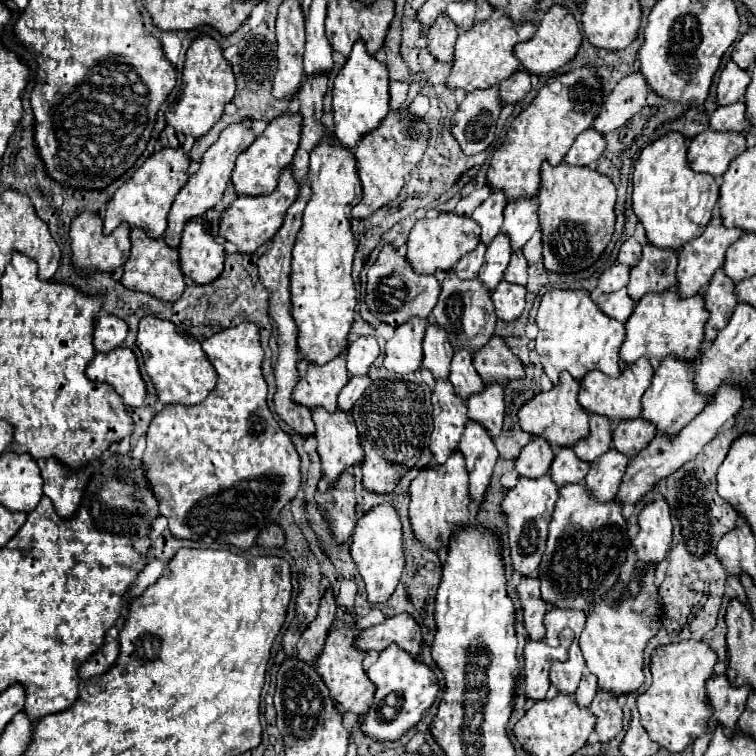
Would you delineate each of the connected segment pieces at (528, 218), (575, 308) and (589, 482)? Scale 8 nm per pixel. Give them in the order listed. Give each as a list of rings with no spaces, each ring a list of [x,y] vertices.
[[[520,198],[520,202],[510,202],[504,208],[504,224],[500,232],[510,238],[512,252],[522,250],[522,246],[532,238],[536,230],[536,198]]]
[[[552,290],[544,294],[538,316],[538,336],[532,350],[540,356],[540,364],[552,384],[558,384],[558,378],[564,370],[572,374],[574,380],[582,380],[590,370],[600,370],[610,378],[620,374],[618,350],[624,342],[624,326],[612,322],[606,314],[600,314],[600,308],[592,302],[590,294],[584,290]]]
[[[608,450],[608,454],[596,458],[596,462],[590,464],[590,472],[584,478],[588,494],[596,502],[614,500],[626,466],[628,458],[624,458],[624,454],[616,454],[614,450]]]

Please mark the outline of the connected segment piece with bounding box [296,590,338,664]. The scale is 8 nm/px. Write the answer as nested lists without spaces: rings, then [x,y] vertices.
[[[328,590],[324,596],[322,596],[322,602],[320,602],[320,612],[316,616],[316,620],[302,632],[298,644],[296,644],[296,658],[302,660],[302,662],[308,662],[312,664],[320,652],[322,652],[322,646],[326,642],[326,636],[330,632],[330,626],[336,618],[336,600],[334,600],[334,594],[332,590]]]

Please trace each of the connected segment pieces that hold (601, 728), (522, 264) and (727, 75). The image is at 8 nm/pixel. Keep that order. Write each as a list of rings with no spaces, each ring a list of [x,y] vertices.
[[[596,694],[590,706],[592,714],[596,716],[596,734],[598,742],[610,742],[622,730],[622,710],[612,698],[612,694]]]
[[[512,254],[512,260],[506,268],[506,274],[504,274],[504,280],[508,280],[510,284],[520,284],[520,286],[526,286],[526,280],[528,280],[528,272],[526,272],[528,264],[526,264],[526,258],[524,254]]]
[[[730,60],[726,64],[726,68],[722,70],[722,74],[720,74],[718,104],[720,106],[728,106],[728,104],[734,104],[734,102],[742,102],[748,82],[750,82],[748,72],[746,70],[738,70],[738,66]]]

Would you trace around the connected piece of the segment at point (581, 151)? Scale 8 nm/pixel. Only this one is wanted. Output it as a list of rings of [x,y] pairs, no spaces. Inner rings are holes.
[[[588,128],[584,130],[572,144],[572,148],[568,150],[568,154],[564,156],[564,164],[568,166],[594,166],[596,160],[602,156],[606,148],[606,140],[602,134],[596,134],[596,130]]]

